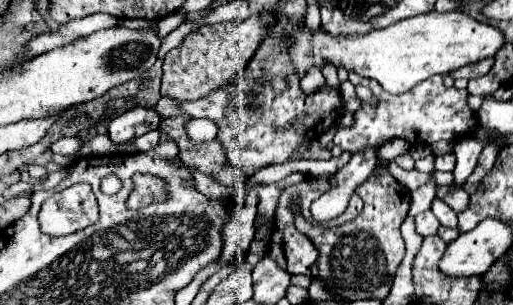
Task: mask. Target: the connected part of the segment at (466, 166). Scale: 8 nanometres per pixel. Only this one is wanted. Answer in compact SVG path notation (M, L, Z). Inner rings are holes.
M459 139L455 143L455 157L457 157L457 165L453 169L453 183L449 185L449 189L457 189L457 187L463 187L467 177L473 173L475 169L475 163L477 163L477 157L483 149L483 143L479 143L477 139Z

